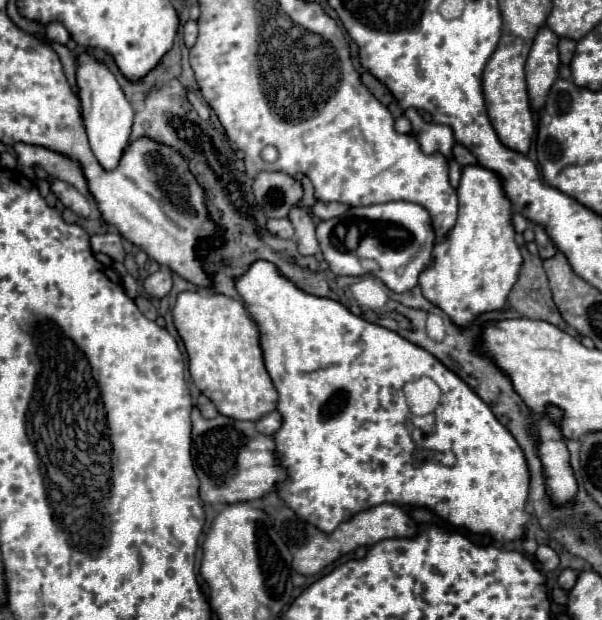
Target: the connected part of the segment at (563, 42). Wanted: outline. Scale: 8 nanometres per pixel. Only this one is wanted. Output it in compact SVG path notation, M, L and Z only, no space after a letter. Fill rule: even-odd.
M560 39L560 45L558 45L558 51L560 51L560 61L564 65L570 63L572 55L574 55L574 47L576 47L576 41L572 39Z

